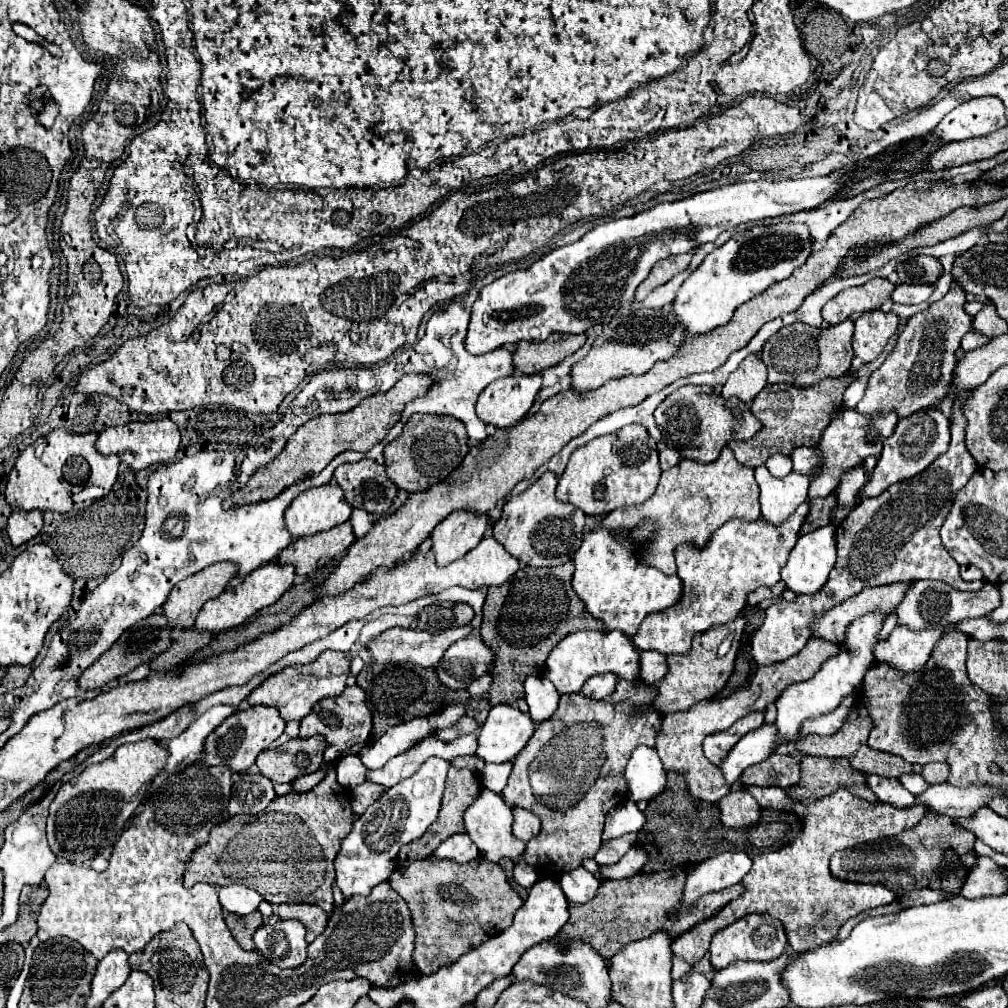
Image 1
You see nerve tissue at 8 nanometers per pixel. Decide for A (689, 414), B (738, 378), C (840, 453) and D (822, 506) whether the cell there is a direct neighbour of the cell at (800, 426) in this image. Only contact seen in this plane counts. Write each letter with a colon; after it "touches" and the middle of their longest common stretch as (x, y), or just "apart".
A: touches (756, 433)
B: touches (757, 394)
C: touches (818, 439)
D: apart

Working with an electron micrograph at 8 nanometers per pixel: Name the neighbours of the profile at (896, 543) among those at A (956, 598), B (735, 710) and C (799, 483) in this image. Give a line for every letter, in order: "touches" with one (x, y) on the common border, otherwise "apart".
A: touches (949, 584)
B: touches (785, 658)
C: apart

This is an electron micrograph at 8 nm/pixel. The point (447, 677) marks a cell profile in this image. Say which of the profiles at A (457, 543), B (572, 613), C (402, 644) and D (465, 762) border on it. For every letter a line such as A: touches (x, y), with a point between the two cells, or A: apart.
A: apart
B: touches (490, 650)
C: touches (448, 647)
D: apart

